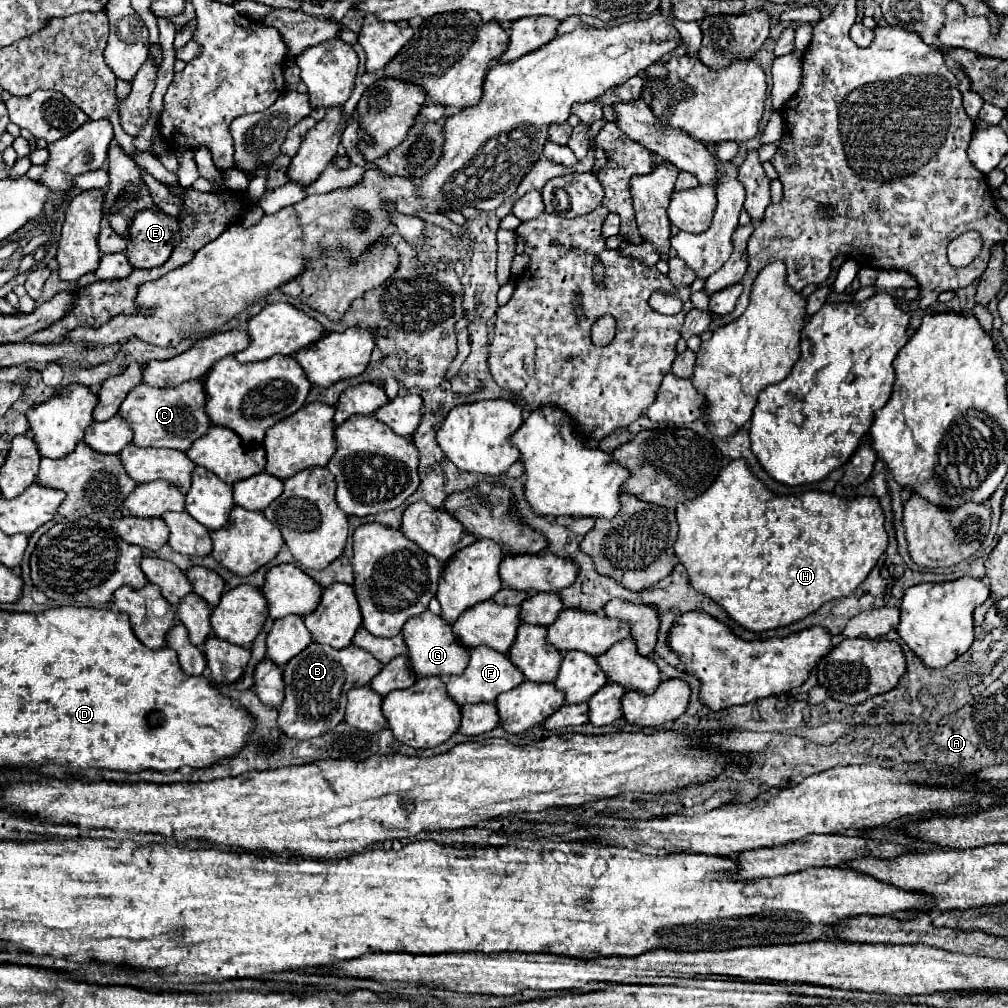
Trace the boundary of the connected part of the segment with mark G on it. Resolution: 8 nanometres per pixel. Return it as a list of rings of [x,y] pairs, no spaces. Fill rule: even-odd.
[[[430,610],[422,612],[420,616],[412,616],[404,624],[402,636],[408,646],[410,664],[416,676],[452,676],[464,672],[464,668],[468,666],[470,650],[458,642],[458,638],[452,632],[452,626],[440,616],[432,614]]]

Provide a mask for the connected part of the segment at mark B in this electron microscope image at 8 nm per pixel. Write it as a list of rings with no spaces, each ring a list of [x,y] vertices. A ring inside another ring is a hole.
[[[312,642],[284,668],[286,698],[278,716],[280,730],[296,740],[308,740],[330,732],[336,724],[340,724],[340,720],[344,720],[348,690],[366,686],[380,670],[382,664],[370,652],[356,648],[354,644],[346,646],[344,650],[332,650],[330,646]]]

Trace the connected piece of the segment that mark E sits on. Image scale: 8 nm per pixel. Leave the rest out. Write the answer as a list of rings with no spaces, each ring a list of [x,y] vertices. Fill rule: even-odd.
[[[158,208],[142,210],[130,224],[126,258],[134,268],[162,266],[180,240],[180,224]]]

